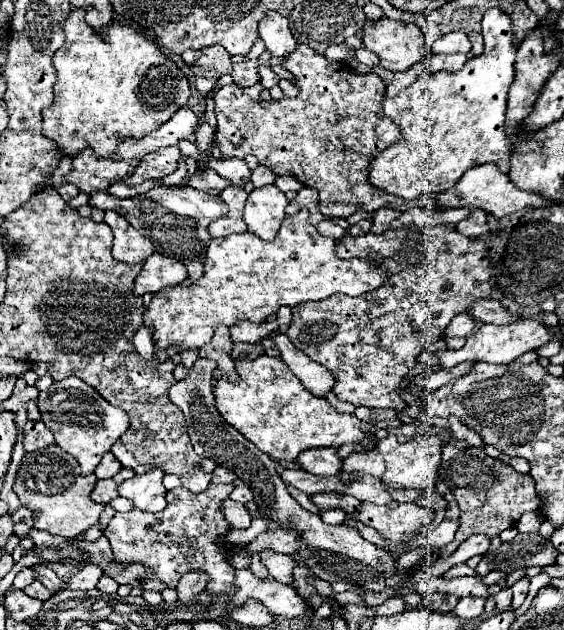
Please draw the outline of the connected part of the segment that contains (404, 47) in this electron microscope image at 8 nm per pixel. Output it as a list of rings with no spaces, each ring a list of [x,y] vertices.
[[[387,17],[363,29],[363,47],[377,53],[379,65],[389,71],[407,71],[429,51],[417,23],[391,21]]]

